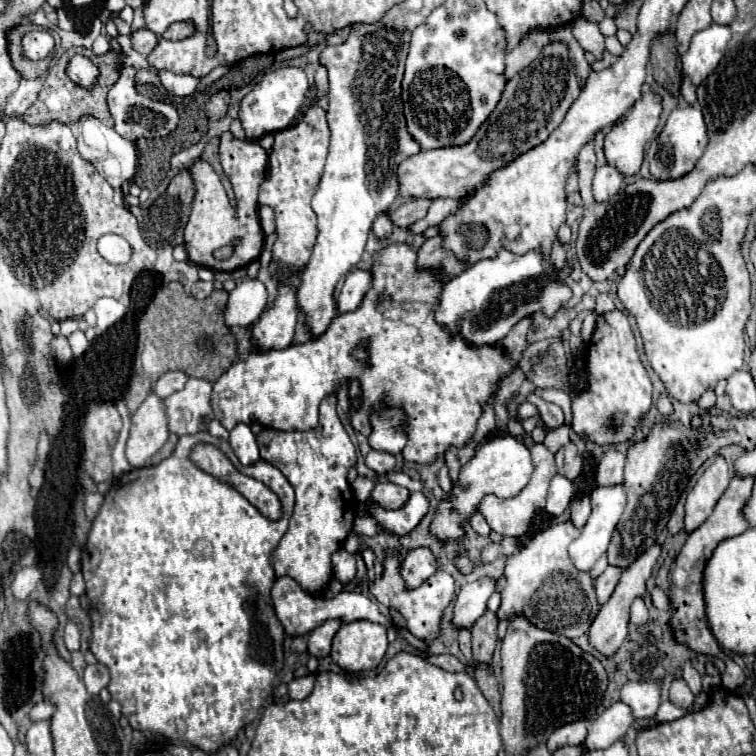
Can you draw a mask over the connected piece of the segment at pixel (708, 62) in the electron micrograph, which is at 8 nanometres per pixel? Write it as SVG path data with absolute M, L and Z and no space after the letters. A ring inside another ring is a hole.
M711 24L691 38L691 46L681 56L681 64L683 74L693 82L693 86L699 86L715 70L725 54L729 40L731 28L719 24Z

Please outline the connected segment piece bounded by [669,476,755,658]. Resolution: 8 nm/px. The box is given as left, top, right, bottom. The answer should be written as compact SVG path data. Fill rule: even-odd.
M735 476L731 480L731 484L727 486L725 494L719 498L713 514L695 530L689 534L685 546L681 548L679 556L675 558L673 562L673 568L669 572L669 580L671 580L671 604L675 606L673 608L673 618L671 618L671 628L677 636L677 640L681 644L687 644L691 650L695 652L701 652L701 654L707 654L707 656L717 656L721 658L721 652L719 652L719 646L717 646L717 640L709 628L709 622L707 622L707 616L705 616L705 600L703 600L703 570L705 570L705 564L707 560L711 558L713 550L717 548L717 544L725 538L731 538L731 536L737 536L741 532L745 532L749 528L747 520L743 518L743 506L747 504L749 496L751 496L751 490L753 490L753 482L755 478L739 478ZM679 566L679 568L675 568ZM675 570L679 570L683 576L679 576Z

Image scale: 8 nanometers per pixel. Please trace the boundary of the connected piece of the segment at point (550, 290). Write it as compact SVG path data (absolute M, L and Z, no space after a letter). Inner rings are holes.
M499 250L491 260L479 260L443 286L435 320L451 334L461 334L471 346L491 346L501 340L521 318L535 312L553 316L571 298L571 288L557 282L557 272L539 252L515 256Z

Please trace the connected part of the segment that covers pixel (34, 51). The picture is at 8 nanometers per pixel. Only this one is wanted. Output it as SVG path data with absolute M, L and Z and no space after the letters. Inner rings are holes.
M33 30L23 36L23 52L31 60L41 60L53 50L55 42L47 30Z

